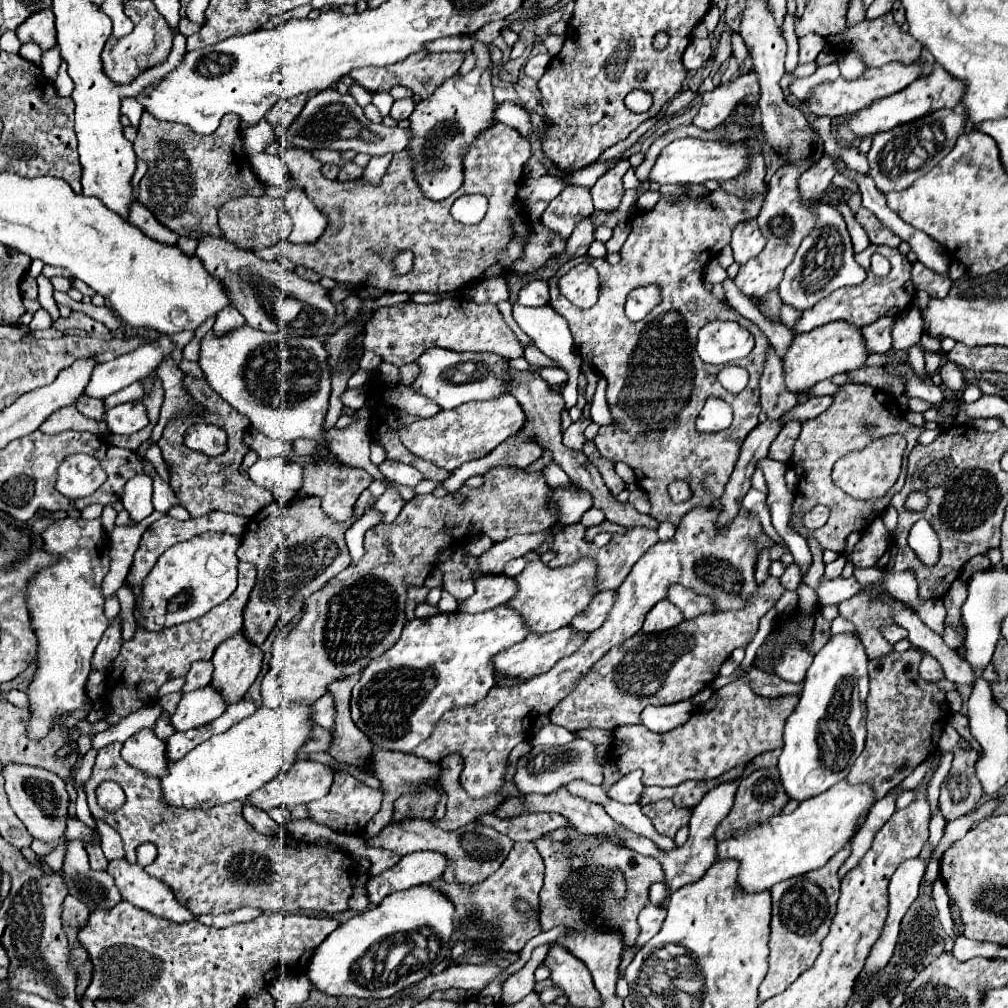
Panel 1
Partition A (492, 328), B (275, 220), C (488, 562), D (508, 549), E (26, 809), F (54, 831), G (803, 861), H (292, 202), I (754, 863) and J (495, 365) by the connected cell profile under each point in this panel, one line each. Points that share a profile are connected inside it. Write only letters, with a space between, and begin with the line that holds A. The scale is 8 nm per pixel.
A
B
C D
E F
G I
H
J

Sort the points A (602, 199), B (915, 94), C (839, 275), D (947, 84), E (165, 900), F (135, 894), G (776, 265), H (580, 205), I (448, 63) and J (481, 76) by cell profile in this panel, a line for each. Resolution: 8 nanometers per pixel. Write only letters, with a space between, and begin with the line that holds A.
A
B D
C
E F
G
H
I
J

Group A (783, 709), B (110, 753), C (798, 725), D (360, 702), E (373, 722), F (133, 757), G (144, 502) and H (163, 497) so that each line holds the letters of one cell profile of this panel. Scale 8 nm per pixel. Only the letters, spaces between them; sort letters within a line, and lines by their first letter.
A
B
C
D E
F
G
H

